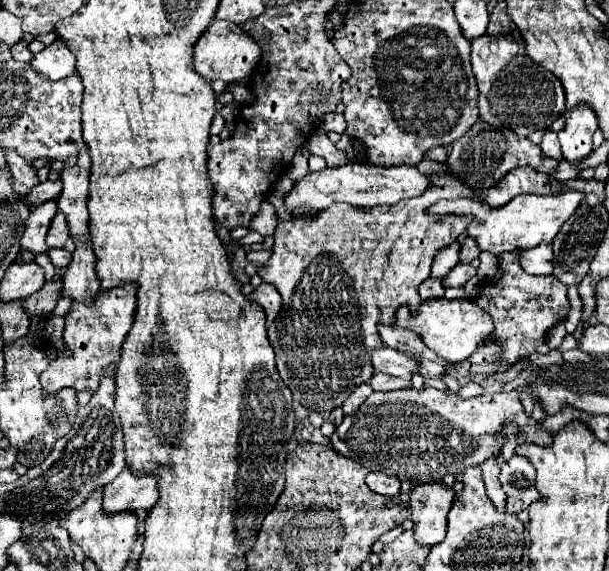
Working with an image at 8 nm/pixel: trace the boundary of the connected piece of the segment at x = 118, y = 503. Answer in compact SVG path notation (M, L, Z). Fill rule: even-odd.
M125 467L115 477L115 481L105 485L103 489L103 509L109 515L133 509L149 511L157 499L159 499L157 479L153 479L151 475L135 477L129 471L129 467Z

